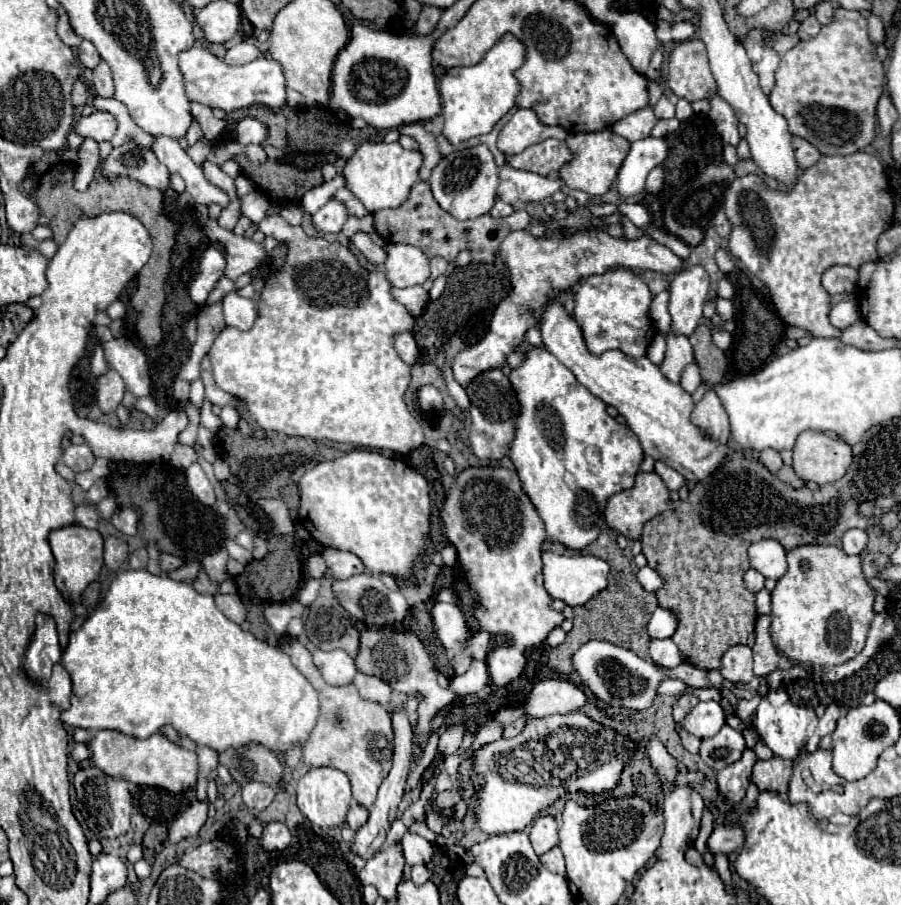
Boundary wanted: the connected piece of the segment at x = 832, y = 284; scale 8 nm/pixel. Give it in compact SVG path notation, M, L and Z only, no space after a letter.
M833 266L823 274L821 284L829 294L851 294L857 290L857 270L849 266Z

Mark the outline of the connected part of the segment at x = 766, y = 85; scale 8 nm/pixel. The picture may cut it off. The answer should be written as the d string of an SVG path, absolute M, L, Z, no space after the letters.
M753 28L741 42L753 62L753 70L759 76L759 86L765 94L775 86L775 72L781 58L799 42L797 34L783 34L775 30Z

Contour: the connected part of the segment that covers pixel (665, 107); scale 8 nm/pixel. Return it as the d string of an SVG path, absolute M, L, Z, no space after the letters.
M659 100L655 106L655 116L657 118L673 118L675 116L675 106L669 100Z

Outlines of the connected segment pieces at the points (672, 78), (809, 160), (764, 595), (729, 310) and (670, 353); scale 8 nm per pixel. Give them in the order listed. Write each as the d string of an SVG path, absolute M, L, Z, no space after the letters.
M699 38L679 42L667 62L667 86L689 102L711 98L717 84L707 64L707 50Z
M793 136L793 140L791 140L791 144L793 144L793 150L795 150L795 160L797 160L797 166L799 168L809 168L809 166L813 166L817 160L819 160L819 150L813 146L813 144L809 144L807 140L803 140L803 138L797 138L797 136Z
M761 590L755 594L755 604L757 604L757 612L759 614L769 614L771 612L771 592L769 590Z
M717 298L715 300L715 310L723 320L731 320L733 318L733 302L725 300L725 298Z
M667 334L667 352L665 352L665 362L659 366L665 378L671 382L679 380L681 370L693 362L693 346L687 336L683 334Z

